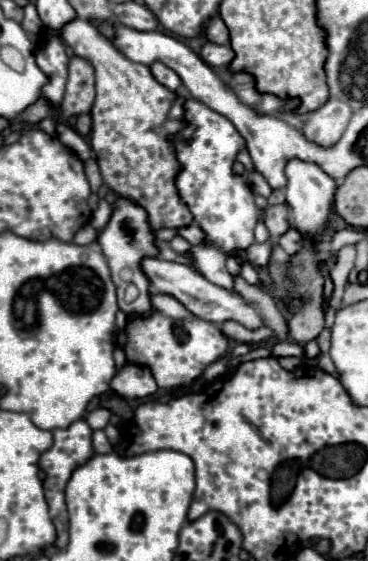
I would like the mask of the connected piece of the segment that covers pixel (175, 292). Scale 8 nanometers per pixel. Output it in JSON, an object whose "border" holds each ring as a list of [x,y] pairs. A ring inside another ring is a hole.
{"border":[[[146,258],[142,262],[142,270],[150,278],[150,290],[152,290],[152,294],[168,294],[168,296],[176,298],[196,318],[202,318],[202,320],[208,320],[208,322],[214,322],[214,324],[222,324],[226,320],[236,320],[236,322],[240,322],[240,324],[244,324],[246,328],[252,328],[252,330],[262,326],[262,316],[240,294],[228,292],[228,290],[224,290],[224,288],[208,282],[202,274],[194,272],[192,268],[188,268],[184,264],[166,262],[162,258]]]}

